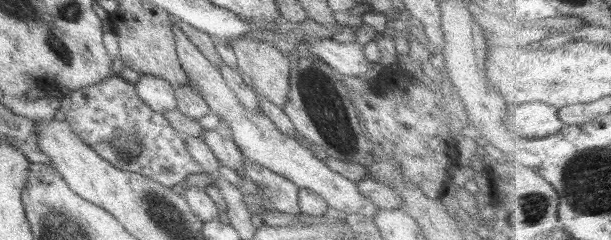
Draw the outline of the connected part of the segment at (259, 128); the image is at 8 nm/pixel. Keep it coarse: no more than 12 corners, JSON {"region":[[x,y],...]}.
{"region":[[169,18],[190,88],[244,159],[339,213],[379,210],[260,112]]}

